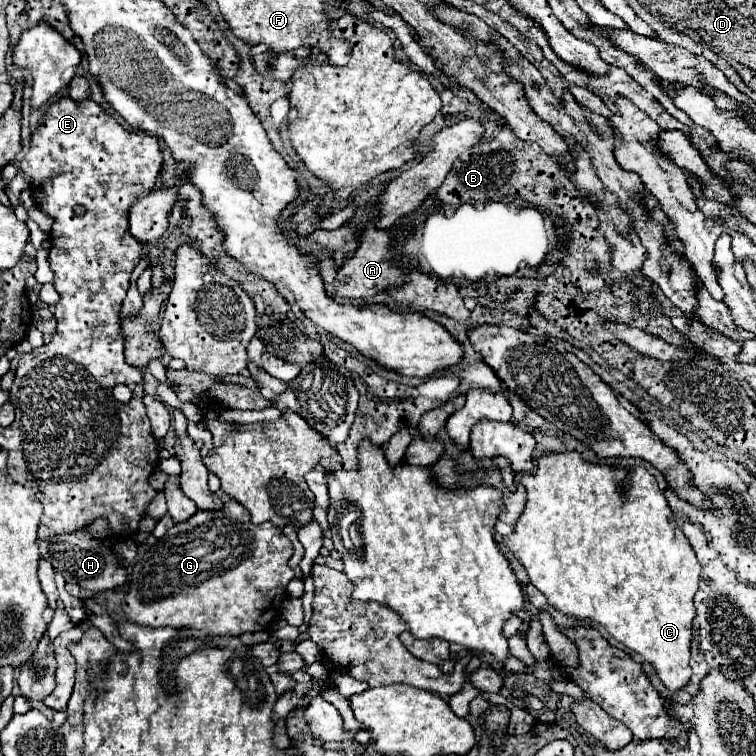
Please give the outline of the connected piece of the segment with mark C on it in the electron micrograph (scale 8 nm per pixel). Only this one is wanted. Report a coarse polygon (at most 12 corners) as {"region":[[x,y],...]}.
{"region":[[544,451],[504,543],[690,681],[700,565],[654,475]]}

